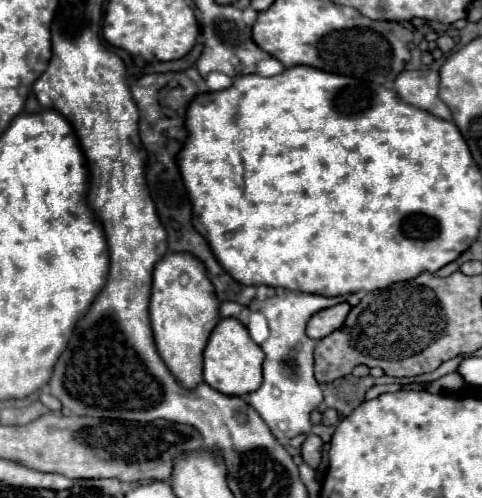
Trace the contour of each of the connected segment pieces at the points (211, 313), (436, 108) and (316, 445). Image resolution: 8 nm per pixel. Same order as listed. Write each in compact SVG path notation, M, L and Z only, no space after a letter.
M167 253L153 271L151 327L159 355L181 385L193 389L203 381L203 349L219 321L219 301L205 265L191 253Z
M433 69L403 71L395 79L393 89L409 105L425 109L435 117L441 117L447 121L451 119L449 107L439 99L439 73L437 71Z
M313 433L307 435L305 443L301 445L301 457L313 469L317 469L319 463L321 463L321 447L323 447L323 441L317 435L313 435Z

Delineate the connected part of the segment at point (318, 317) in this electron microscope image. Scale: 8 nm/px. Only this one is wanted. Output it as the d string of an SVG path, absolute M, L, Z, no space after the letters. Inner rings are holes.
M339 303L335 307L329 307L329 309L315 313L307 323L307 335L311 339L323 339L329 333L337 331L343 325L349 309L351 309L349 303Z

